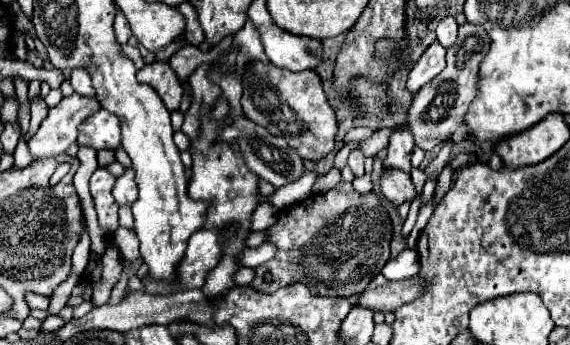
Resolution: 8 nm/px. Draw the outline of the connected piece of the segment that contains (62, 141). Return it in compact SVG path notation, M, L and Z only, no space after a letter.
M76 93L64 97L56 107L50 109L36 135L28 141L32 159L40 161L66 153L66 149L76 141L78 125L96 109L100 109L100 103L96 99L82 97Z

